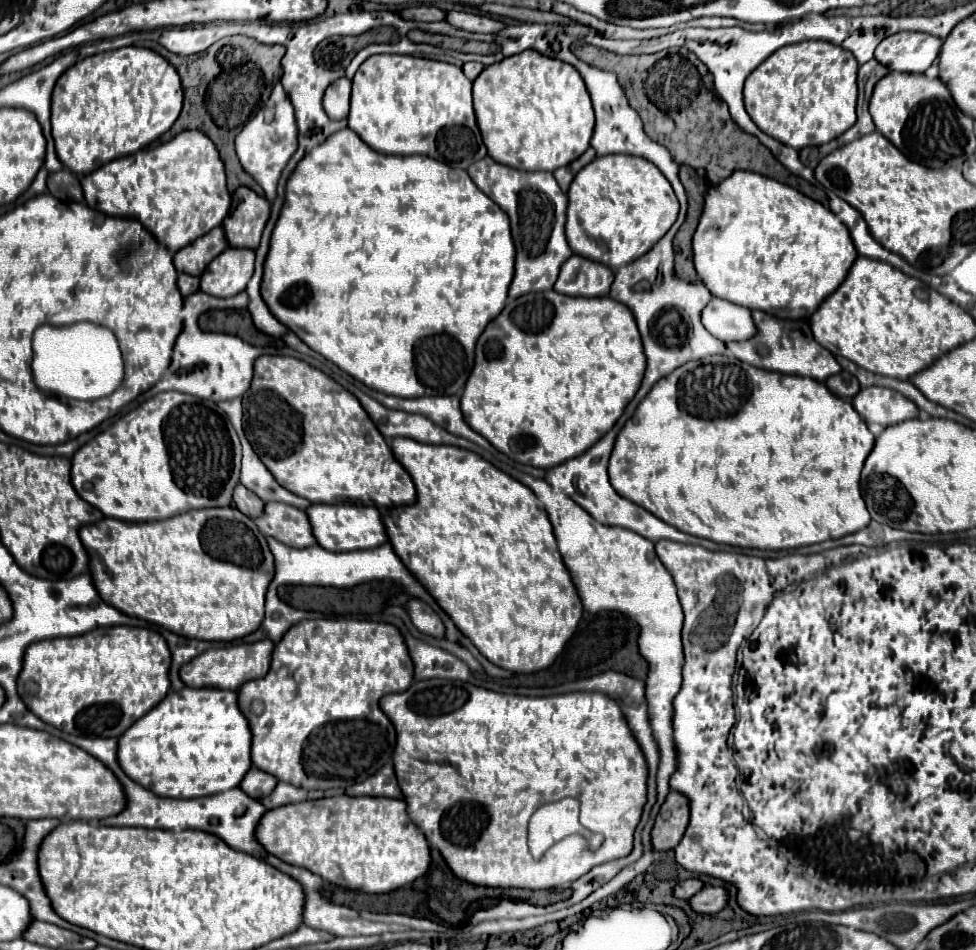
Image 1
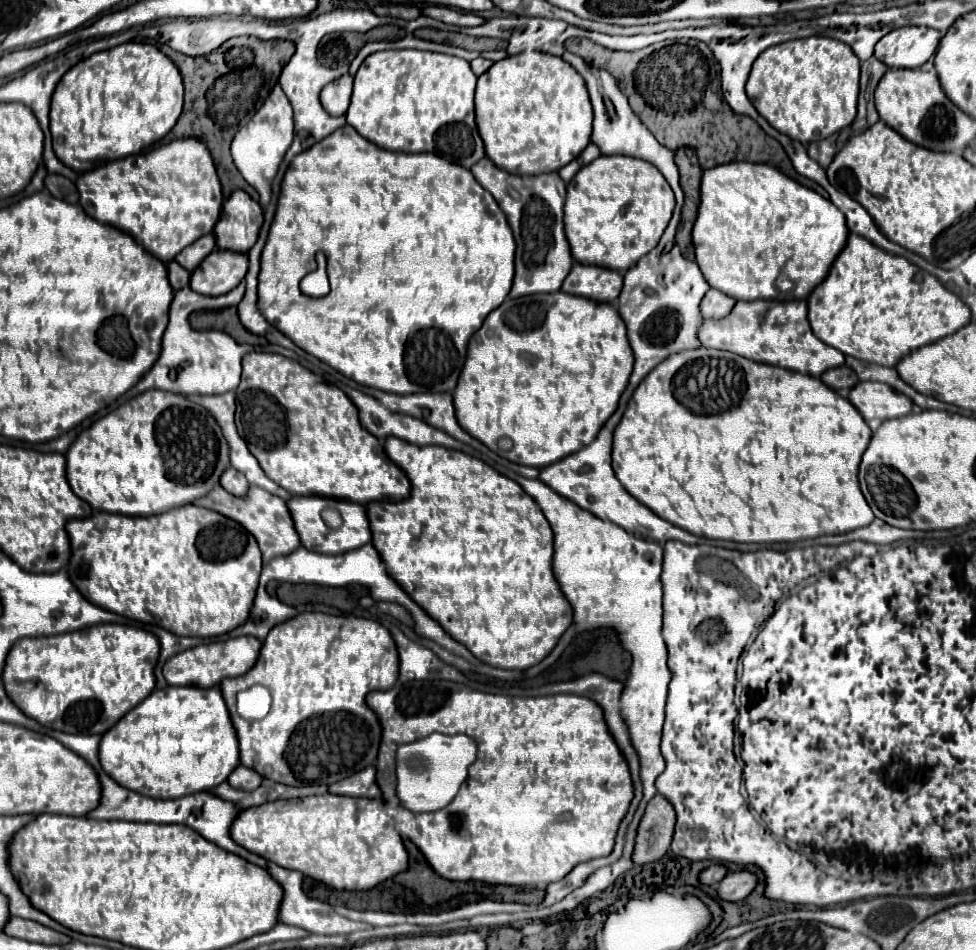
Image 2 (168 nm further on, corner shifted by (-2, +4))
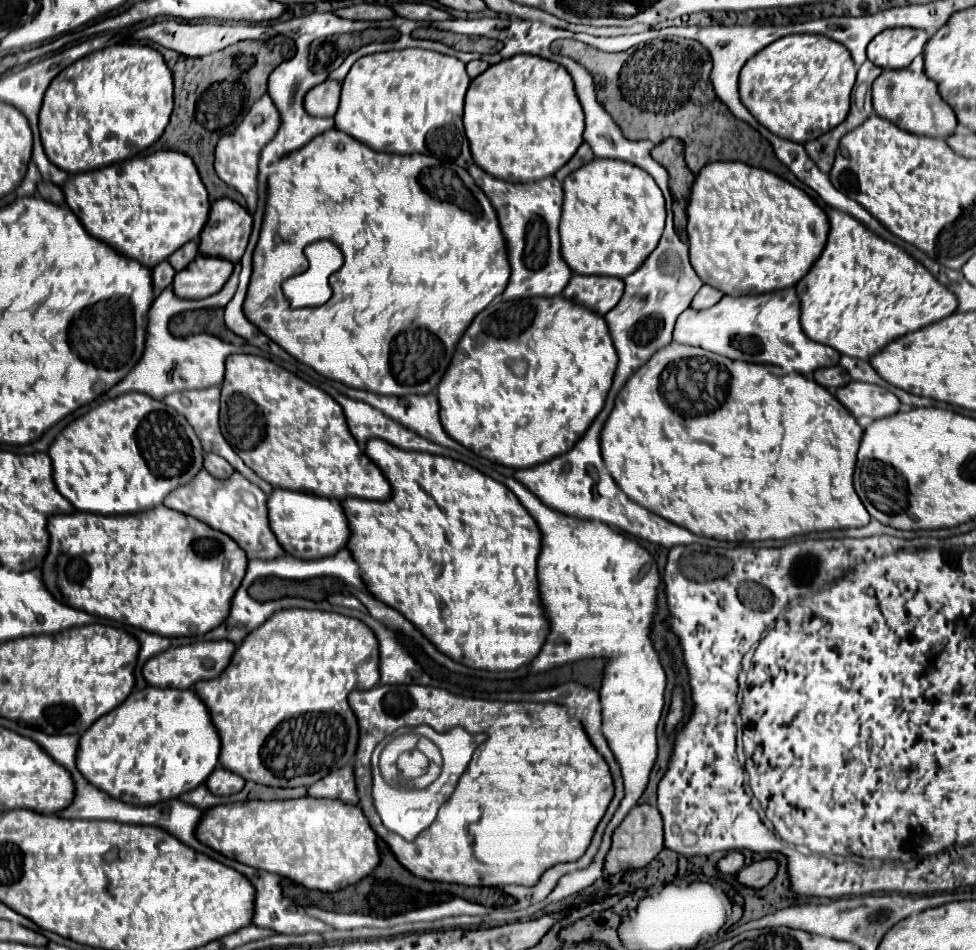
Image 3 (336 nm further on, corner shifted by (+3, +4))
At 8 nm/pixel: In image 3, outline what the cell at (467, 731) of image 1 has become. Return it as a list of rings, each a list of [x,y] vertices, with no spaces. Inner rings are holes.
[[[418,684],[374,686],[372,690],[364,690],[364,692],[354,690],[348,696],[348,704],[350,704],[352,712],[356,714],[358,728],[360,728],[358,752],[356,752],[356,762],[354,762],[354,778],[356,778],[356,792],[360,798],[360,808],[362,808],[364,816],[368,818],[370,828],[374,828],[376,836],[382,838],[390,846],[396,860],[406,870],[410,870],[416,876],[422,876],[426,880],[462,884],[462,886],[506,886],[506,884],[534,886],[538,882],[538,878],[542,876],[542,872],[546,872],[554,864],[578,860],[586,852],[586,848],[592,840],[594,828],[602,820],[602,816],[614,796],[614,786],[612,786],[612,776],[610,776],[608,764],[598,754],[598,750],[592,746],[592,742],[588,740],[588,736],[586,736],[582,724],[578,722],[578,718],[574,716],[574,712],[564,706],[536,704],[536,702],[476,700],[476,698],[456,696],[442,688],[418,686]],[[448,722],[452,722],[452,726],[456,726],[456,728],[442,732]],[[402,726],[418,726],[418,728],[414,728],[414,732],[430,738],[442,752],[442,758],[444,758],[442,774],[438,776],[438,780],[434,780],[434,784],[430,784],[424,790],[390,788],[390,786],[386,786],[386,782],[380,776],[378,756],[380,756],[382,746],[378,746],[376,750],[374,750],[374,746]],[[464,728],[466,730],[468,728],[484,730],[488,734],[488,740],[486,740],[486,734],[470,734]]]

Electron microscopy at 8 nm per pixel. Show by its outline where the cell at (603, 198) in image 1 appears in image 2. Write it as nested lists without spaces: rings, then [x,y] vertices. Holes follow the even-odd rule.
[[[599,156],[567,184],[565,234],[575,262],[625,272],[653,250],[675,208],[675,194],[663,174],[631,156]]]

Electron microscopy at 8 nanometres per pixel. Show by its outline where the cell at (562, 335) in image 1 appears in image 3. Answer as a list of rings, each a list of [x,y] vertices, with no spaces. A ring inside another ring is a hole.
[[[562,296],[492,302],[466,328],[446,376],[438,384],[442,428],[464,448],[502,466],[530,468],[552,460],[566,454],[598,416],[616,364],[618,356],[606,322],[588,308]]]

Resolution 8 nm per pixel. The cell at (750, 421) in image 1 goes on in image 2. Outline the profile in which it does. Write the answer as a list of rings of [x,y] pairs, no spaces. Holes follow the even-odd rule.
[[[697,348],[697,350],[687,350],[669,356],[639,384],[613,434],[613,470],[617,480],[633,498],[637,498],[641,504],[651,508],[663,520],[687,532],[693,532],[695,536],[703,536],[711,540],[755,542],[755,544],[795,542],[795,540],[809,540],[827,534],[845,534],[849,530],[871,524],[875,516],[869,504],[865,502],[857,482],[859,462],[869,446],[869,440],[871,440],[871,428],[859,416],[857,408],[849,400],[839,396],[835,390],[827,388],[819,378],[785,370],[779,366],[751,362],[727,350]]]

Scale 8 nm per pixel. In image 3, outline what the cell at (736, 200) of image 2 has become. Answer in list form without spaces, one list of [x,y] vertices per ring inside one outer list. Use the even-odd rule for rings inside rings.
[[[744,162],[706,164],[688,200],[690,264],[698,278],[730,296],[794,286],[818,260],[828,238],[828,216],[800,188]]]

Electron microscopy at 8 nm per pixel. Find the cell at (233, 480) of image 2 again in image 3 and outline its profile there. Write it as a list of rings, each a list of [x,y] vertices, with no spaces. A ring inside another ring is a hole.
[[[206,454],[204,468],[216,478],[226,478],[230,472],[234,472],[234,468],[226,460],[222,460],[218,454]]]

